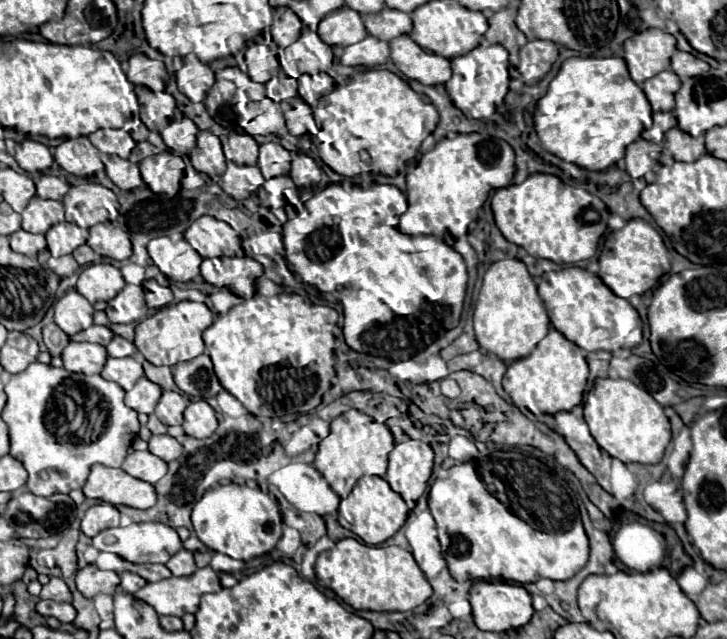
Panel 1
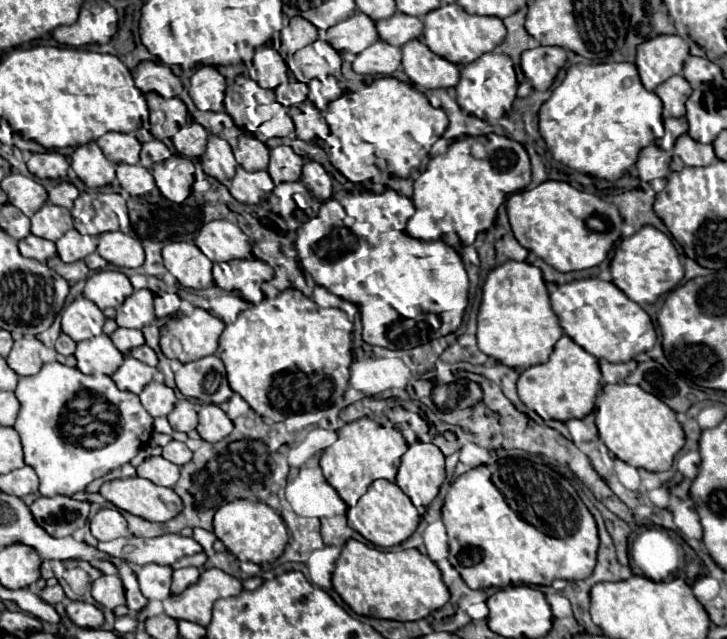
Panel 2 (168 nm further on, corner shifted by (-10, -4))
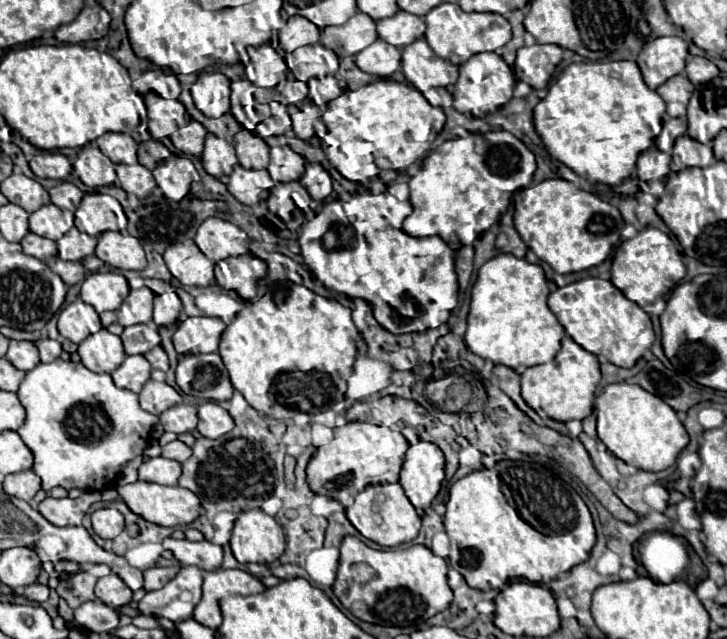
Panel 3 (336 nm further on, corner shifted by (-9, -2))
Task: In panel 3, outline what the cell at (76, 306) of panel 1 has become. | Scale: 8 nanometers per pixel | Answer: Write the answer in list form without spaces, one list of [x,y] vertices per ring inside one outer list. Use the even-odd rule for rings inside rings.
[[[81,298],[65,306],[59,314],[59,334],[75,344],[83,342],[89,334],[101,330],[99,314],[93,306],[85,304]]]

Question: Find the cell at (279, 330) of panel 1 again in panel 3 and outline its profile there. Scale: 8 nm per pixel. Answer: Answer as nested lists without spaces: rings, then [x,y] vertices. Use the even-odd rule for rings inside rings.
[[[289,280],[281,284],[283,288],[271,290],[257,302],[247,304],[227,326],[219,344],[219,354],[231,376],[233,388],[239,390],[257,412],[273,418],[279,416],[279,406],[311,412],[327,410],[333,402],[341,402],[347,392],[347,378],[353,370],[359,338],[359,330],[351,320],[351,308],[341,306],[337,300],[323,298],[301,284]]]

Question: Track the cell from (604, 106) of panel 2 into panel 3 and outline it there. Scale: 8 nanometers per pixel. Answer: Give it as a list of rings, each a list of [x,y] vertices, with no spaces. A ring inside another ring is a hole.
[[[583,61],[567,66],[553,86],[547,90],[547,96],[535,106],[533,122],[535,130],[541,136],[547,152],[571,168],[575,174],[589,182],[599,184],[621,184],[635,170],[635,162],[641,152],[645,152],[661,132],[661,118],[665,114],[665,102],[659,94],[643,82],[639,66],[633,61]]]

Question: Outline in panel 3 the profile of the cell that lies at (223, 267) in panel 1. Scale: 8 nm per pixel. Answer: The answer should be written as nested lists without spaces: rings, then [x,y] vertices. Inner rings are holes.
[[[249,254],[229,256],[223,262],[215,262],[215,278],[223,290],[235,290],[243,300],[257,296],[258,281],[267,272],[267,264]]]

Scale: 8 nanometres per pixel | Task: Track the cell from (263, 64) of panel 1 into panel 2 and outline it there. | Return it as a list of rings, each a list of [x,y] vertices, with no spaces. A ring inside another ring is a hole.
[[[258,48],[254,54],[254,66],[258,72],[256,82],[264,89],[275,89],[288,80],[288,66],[274,48]]]

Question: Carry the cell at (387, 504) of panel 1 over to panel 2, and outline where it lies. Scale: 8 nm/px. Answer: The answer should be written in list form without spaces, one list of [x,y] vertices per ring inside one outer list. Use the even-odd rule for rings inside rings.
[[[374,480],[358,504],[348,510],[348,526],[378,548],[390,548],[404,542],[416,530],[418,522],[420,514],[416,508],[412,508],[412,500],[408,500],[408,496],[404,496],[404,492],[400,492],[400,488],[388,480]]]

